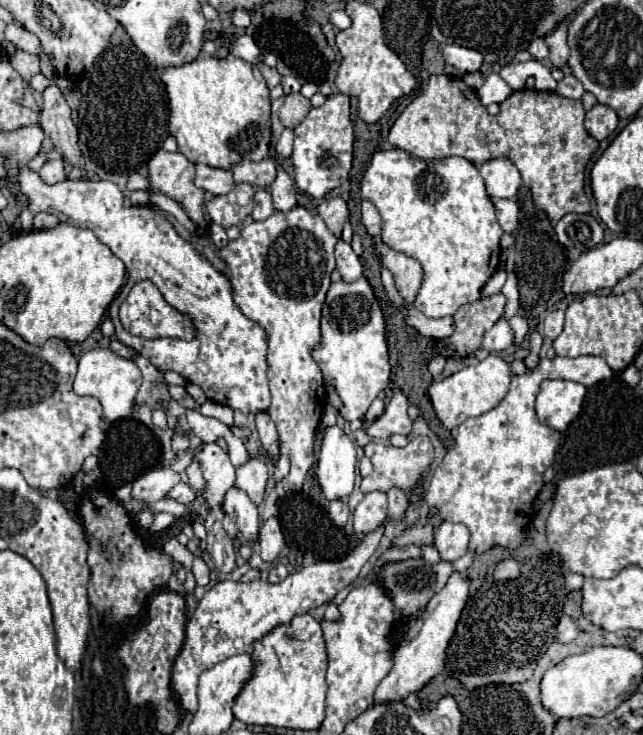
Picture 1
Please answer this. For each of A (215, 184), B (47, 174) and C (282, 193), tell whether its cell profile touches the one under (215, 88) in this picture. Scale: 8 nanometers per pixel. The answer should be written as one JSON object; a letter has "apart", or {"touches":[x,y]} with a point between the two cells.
{"A":{"touches":[211,165]},"B":"apart","C":{"touches":[269,145]}}

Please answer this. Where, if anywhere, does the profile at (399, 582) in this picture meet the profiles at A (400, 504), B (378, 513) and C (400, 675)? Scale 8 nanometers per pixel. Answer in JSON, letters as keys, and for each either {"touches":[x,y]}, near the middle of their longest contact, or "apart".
{"A":"apart","B":"apart","C":{"touches":[434,595]}}

